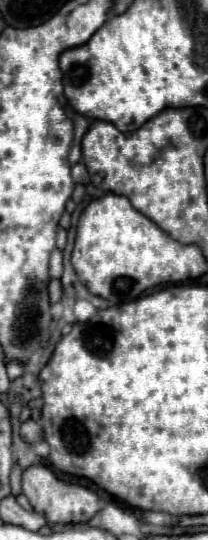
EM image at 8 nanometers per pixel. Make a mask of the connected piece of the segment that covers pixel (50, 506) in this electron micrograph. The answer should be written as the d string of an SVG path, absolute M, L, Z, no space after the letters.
M42 464L30 466L22 472L22 492L28 498L28 502L34 506L34 510L38 514L44 514L44 518L50 524L84 524L100 510L98 494L94 494L84 486L56 478L56 474Z

